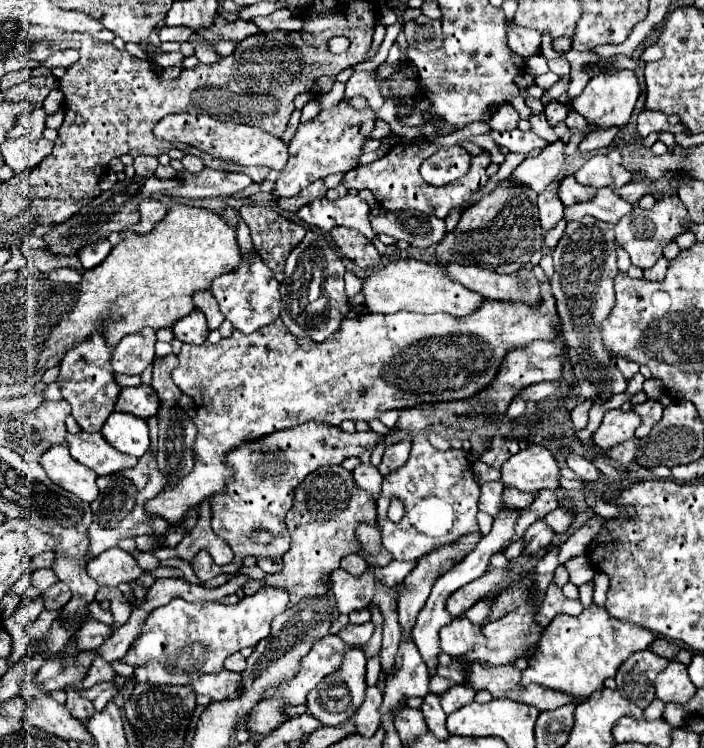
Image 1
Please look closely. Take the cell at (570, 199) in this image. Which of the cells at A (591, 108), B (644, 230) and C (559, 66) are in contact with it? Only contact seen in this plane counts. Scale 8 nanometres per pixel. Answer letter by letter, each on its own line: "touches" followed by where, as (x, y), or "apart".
A: apart
B: apart
C: apart

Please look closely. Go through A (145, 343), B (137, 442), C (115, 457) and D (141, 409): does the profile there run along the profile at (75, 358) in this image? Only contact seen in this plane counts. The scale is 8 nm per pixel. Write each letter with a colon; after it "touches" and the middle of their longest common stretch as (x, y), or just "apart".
A: touches (110, 360)
B: touches (105, 420)
C: touches (89, 432)
D: touches (117, 398)

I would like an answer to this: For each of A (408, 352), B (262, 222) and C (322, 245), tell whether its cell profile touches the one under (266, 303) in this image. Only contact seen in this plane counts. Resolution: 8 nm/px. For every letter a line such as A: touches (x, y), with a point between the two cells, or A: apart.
A: touches (257, 329)
B: touches (263, 261)
C: touches (280, 300)

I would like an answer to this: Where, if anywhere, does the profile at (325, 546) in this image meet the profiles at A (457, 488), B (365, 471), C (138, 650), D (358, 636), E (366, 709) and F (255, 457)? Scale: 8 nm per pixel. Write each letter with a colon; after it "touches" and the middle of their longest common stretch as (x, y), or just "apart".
A: touches (377, 510)
B: touches (361, 488)
C: touches (281, 587)
D: apart
E: apart
F: touches (293, 500)

